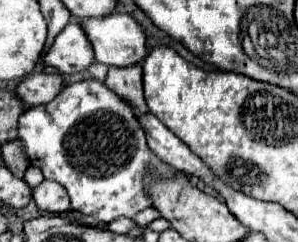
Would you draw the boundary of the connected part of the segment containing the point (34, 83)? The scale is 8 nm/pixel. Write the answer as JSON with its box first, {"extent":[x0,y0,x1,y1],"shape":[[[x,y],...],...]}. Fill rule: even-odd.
{"extent":[17,73,65,105],"shape":[[[31,73],[17,85],[17,95],[25,105],[49,103],[59,91],[63,91],[65,81],[61,73]]]}

